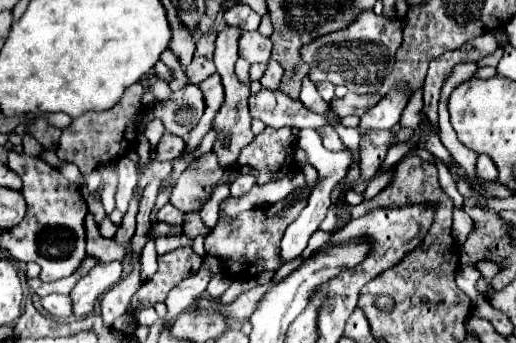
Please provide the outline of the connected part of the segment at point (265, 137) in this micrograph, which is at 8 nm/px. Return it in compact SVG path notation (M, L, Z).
M264 128L250 146L242 148L238 160L246 160L248 166L254 166L258 184L278 180L286 168L284 162L292 162L292 130L290 128Z

